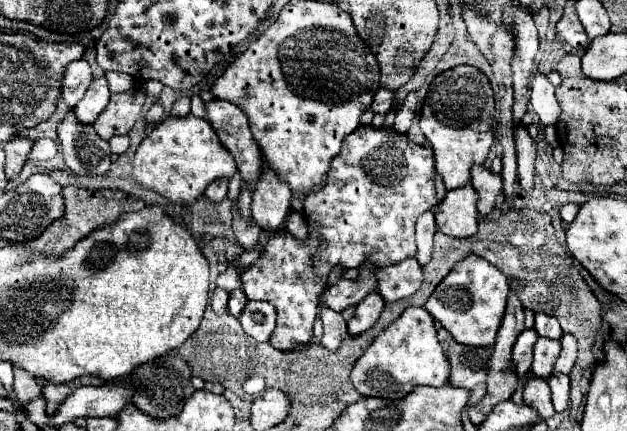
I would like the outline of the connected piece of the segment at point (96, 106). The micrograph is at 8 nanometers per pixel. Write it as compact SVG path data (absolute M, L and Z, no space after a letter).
M95 77L91 81L85 97L73 109L75 117L81 119L83 123L93 123L105 111L107 103L109 103L109 97L111 97L111 91L109 91L107 79L105 77Z

